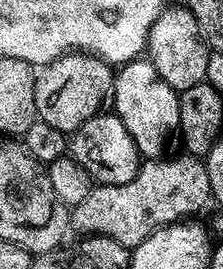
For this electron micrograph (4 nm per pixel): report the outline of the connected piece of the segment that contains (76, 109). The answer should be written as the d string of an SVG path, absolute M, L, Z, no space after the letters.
M68 54L46 65L36 75L36 114L40 121L70 134L89 118L98 116L113 92L113 68L104 60L86 54Z

